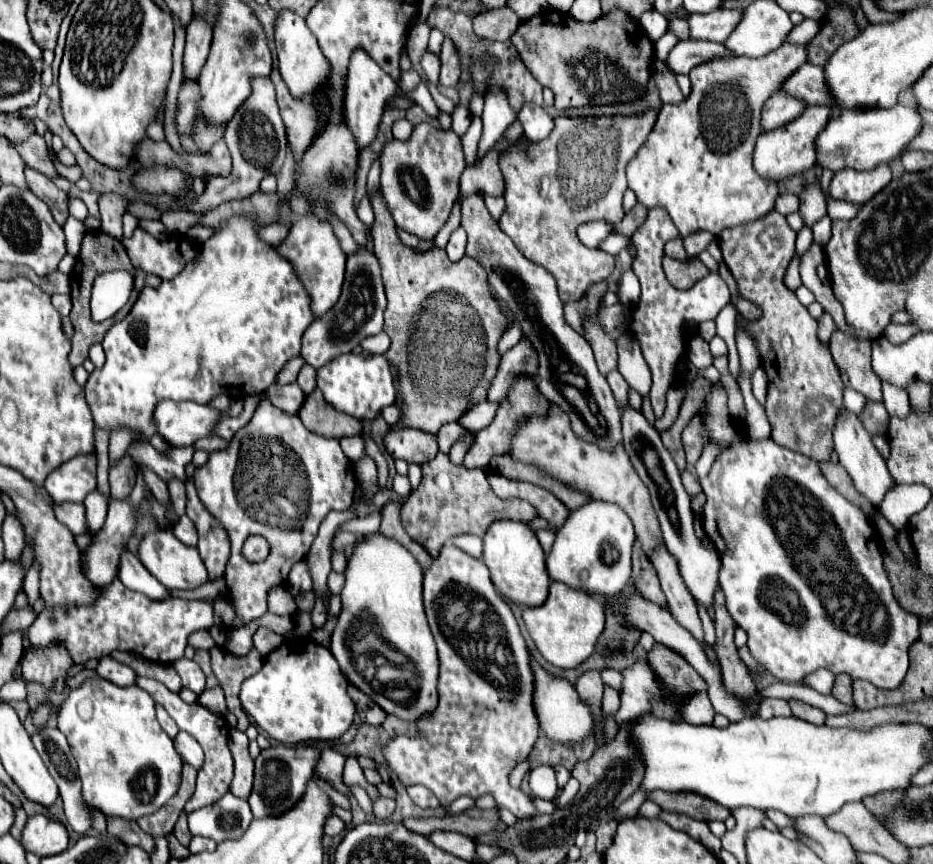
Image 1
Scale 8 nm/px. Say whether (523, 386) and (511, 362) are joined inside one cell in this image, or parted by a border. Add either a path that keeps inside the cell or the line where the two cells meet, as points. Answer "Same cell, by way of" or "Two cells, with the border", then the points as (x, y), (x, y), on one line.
Two cells, with the border (500, 402), (502, 399), (505, 399), (511, 384), (518, 375), (530, 375), (530, 377), (535, 378)

